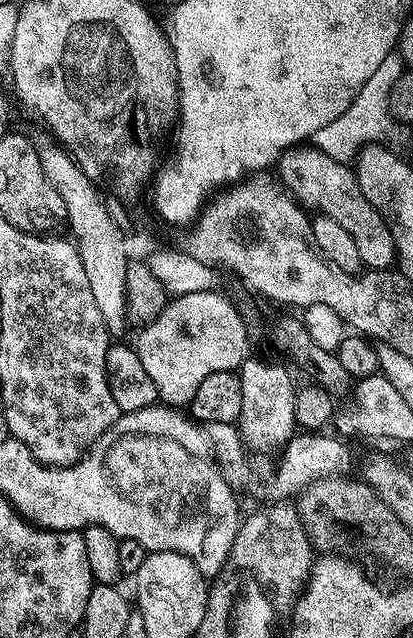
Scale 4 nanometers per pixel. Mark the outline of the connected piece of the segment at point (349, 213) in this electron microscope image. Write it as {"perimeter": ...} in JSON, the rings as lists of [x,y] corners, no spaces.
{"perimeter":[[[303,143],[285,150],[279,156],[276,173],[299,205],[310,211],[315,209],[315,214],[335,220],[352,235],[367,270],[388,269],[395,264],[396,254],[390,228],[376,207],[364,199],[364,191],[360,191],[355,170],[349,164],[324,155],[324,151],[314,148],[313,144]]]}

